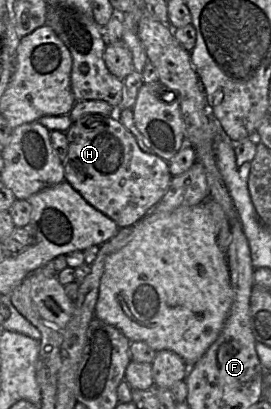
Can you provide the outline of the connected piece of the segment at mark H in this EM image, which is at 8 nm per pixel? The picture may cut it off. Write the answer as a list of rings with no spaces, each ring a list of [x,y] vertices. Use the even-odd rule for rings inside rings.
[[[101,114],[87,115],[73,122],[66,135],[65,180],[120,228],[137,223],[167,192],[173,177],[169,162],[155,153],[142,151],[134,135],[120,120]]]

